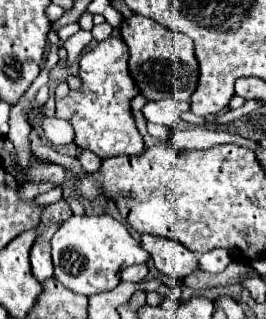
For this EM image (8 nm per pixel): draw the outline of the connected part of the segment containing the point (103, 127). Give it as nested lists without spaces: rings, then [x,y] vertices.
[[[119,37],[101,41],[95,49],[87,51],[79,61],[81,87],[71,89],[67,97],[57,101],[55,117],[65,119],[75,129],[75,143],[93,151],[101,159],[115,155],[141,155],[145,151],[143,137],[135,127],[131,115],[131,99],[139,95],[135,81],[129,77],[129,49]]]

